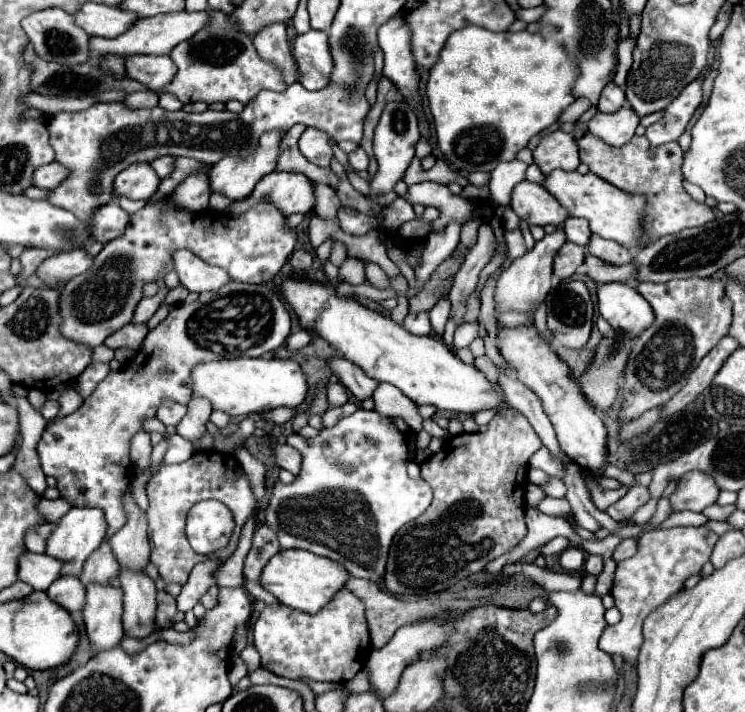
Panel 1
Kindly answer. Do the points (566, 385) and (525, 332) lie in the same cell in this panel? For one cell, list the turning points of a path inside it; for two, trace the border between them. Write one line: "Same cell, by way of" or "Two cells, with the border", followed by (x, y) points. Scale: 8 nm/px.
Same cell, by way of (538, 364)

